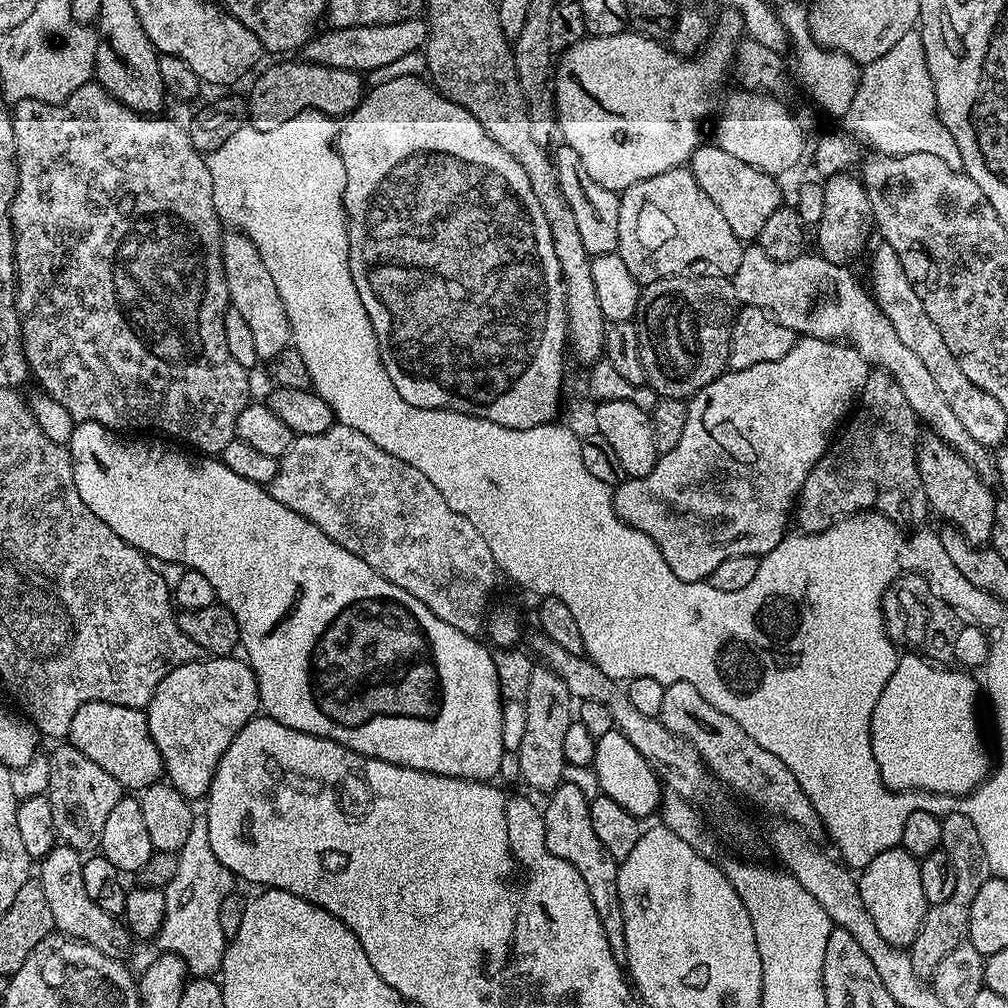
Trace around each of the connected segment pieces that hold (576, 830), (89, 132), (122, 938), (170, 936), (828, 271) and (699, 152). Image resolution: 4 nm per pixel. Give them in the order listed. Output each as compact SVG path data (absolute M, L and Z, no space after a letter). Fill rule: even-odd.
M561 782L557 788L553 788L547 797L548 805L543 805L544 833L546 834L546 846L550 854L570 862L578 874L582 874L582 882L586 882L586 890L590 890L590 898L594 901L594 910L598 910L598 918L602 922L602 930L606 934L606 942L610 942L610 950L614 958L621 962L626 961L626 934L624 933L624 919L622 918L622 902L618 898L618 861L598 842L598 834L594 834L594 822L590 822L590 799L577 786Z
M95 82L82 85L70 98L66 98L61 104L44 104L40 100L21 100L11 109L12 125L14 126L14 142L16 143L16 169L18 170L18 186L14 194L12 203L12 233L14 234L14 254L16 255L16 309L20 319L20 329L22 330L22 342L24 343L24 353L28 359L28 366L34 380L37 380L70 415L73 421L89 420L98 422L107 428L129 431L128 428L140 430L148 428L150 430L160 430L168 436L178 438L196 448L203 455L221 455L226 446L236 437L238 416L242 414L244 407L250 402L248 396L252 392L252 384L248 381L249 369L238 366L230 354L228 343L226 342L226 326L224 325L224 315L230 310L228 303L228 287L226 286L226 270L222 260L222 246L224 236L220 215L216 213L214 206L214 182L210 178L207 159L198 151L188 137L188 129L183 123L176 120L159 120L161 117L156 114L148 115L142 112L130 110L122 102L118 102L108 93L103 86Z
M67 846L52 848L50 854L39 861L38 879L50 906L52 927L59 935L71 936L73 940L80 940L83 944L94 946L94 950L102 950L102 954L120 960L128 952L128 926L121 917L106 914L106 910L102 910L102 906L98 906L98 902L86 894L82 886L83 865L81 853Z
M197 818L194 826L190 826L186 846L180 848L178 855L178 874L174 874L164 892L166 914L154 944L160 947L161 953L175 952L181 956L193 977L212 978L220 972L226 947L226 937L218 922L218 910L222 906L222 898L234 891L234 877L222 862L218 862L210 848L207 819Z
M758 246L745 247L738 270L730 277L732 289L741 305L761 308L775 318L782 326L804 338L847 342L873 369L892 373L892 377L902 386L906 402L916 411L917 417L931 433L949 444L955 452L962 454L983 480L997 479L994 456L983 444L979 444L962 426L962 422L950 410L950 402L938 390L930 370L922 366L922 361L912 353L894 334L890 318L882 314L875 299L860 286L852 268L835 265L819 254L805 254L790 262L774 262Z
M714 142L701 143L696 149L690 161L690 171L698 186L702 186L706 198L718 206L730 230L734 230L741 242L752 242L759 238L770 214L782 207L777 177L759 172L754 166L746 166L746 162L734 158L734 154L726 154L726 150Z

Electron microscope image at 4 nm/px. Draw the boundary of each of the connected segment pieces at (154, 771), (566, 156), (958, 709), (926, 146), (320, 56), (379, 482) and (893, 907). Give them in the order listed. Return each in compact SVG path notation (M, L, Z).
M86 702L86 706L74 714L67 739L82 750L90 762L98 762L110 778L120 783L121 789L143 790L164 776L162 754L158 754L158 746L150 736L147 715L141 709L110 702Z
M563 142L557 143L557 148L555 152L554 148L554 163L556 165L556 173L558 174L558 178L560 179L560 189L562 190L562 194L566 198L566 202L570 202L570 210L574 213L574 219L578 225L578 234L582 238L582 246L586 246L586 250L588 251L588 255L591 257L601 256L602 254L610 254L611 252L617 251L618 249L618 210L620 209L620 197L615 192L611 192L610 190L606 190L606 186L598 186L598 182L594 182L594 178L590 178L590 174L586 174L586 165L582 163L582 158L578 158L578 150L574 150L569 144L565 144Z
M901 655L897 659L894 674L890 674L890 682L886 682L886 690L882 690L882 698L878 698L874 706L874 714L870 718L874 762L878 762L882 782L893 792L966 796L979 788L990 772L988 752L984 749L980 724L976 721L976 684L967 676L967 671L952 666L937 666L921 656Z
M919 31L902 34L901 40L895 46L890 46L890 50L882 54L882 58L874 58L874 62L863 65L854 102L850 102L850 110L847 116L843 117L842 124L845 124L862 143L869 144L873 153L881 156L934 154L942 158L946 166L958 169L964 167L962 154L958 154L958 142L954 142L954 134L946 130L946 126L940 120L940 113L936 111L936 91L930 78Z
M413 18L400 20L397 24L331 27L327 31L313 35L312 39L304 45L302 56L304 55L303 59L307 63L330 66L343 72L371 74L382 66L390 66L390 62L398 62L398 58L406 58L406 54L421 51L427 45L429 28L423 19Z
M336 422L322 434L297 435L290 450L279 457L270 491L282 506L294 510L294 514L302 514L302 518L314 522L326 538L334 538L338 546L350 550L350 554L358 554L358 558L378 570L382 578L394 582L394 586L402 586L406 594L414 594L418 602L434 610L442 622L450 622L454 630L476 636L479 628L481 631L485 627L488 599L498 577L494 554L490 554L486 538L474 530L466 517L450 510L450 502L442 498L438 486L434 486L422 470L414 470L414 466L402 462L402 458L394 458L394 454L382 450L382 446L374 446L366 434L358 434L358 430Z
M898 847L878 854L878 858L867 861L863 866L864 873L858 876L860 893L862 902L866 902L866 910L870 910L870 918L874 918L874 926L878 926L878 934L882 934L890 946L911 949L930 907L926 894L922 894L920 860Z

